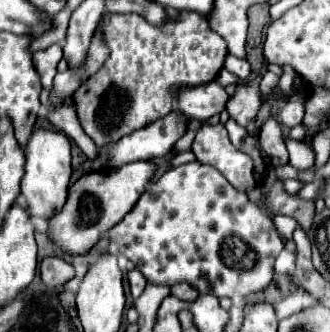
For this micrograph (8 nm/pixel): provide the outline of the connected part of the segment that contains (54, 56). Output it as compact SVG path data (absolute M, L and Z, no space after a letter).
M53 44L47 50L35 52L33 54L33 66L41 76L41 84L47 92L53 90L53 78L55 78L55 66L57 62L63 58L63 50L61 44Z

